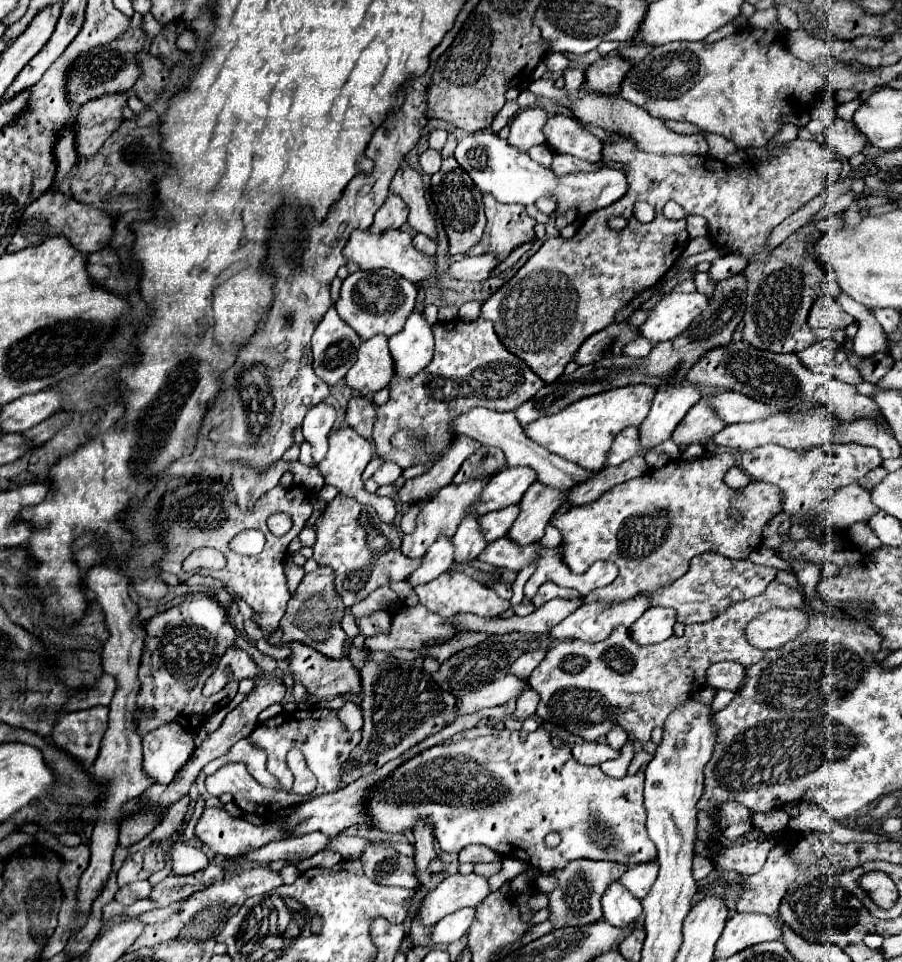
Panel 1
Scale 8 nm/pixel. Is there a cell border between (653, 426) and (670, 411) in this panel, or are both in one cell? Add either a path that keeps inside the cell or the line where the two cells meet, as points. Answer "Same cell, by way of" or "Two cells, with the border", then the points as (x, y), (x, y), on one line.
Same cell, by way of (662, 420)

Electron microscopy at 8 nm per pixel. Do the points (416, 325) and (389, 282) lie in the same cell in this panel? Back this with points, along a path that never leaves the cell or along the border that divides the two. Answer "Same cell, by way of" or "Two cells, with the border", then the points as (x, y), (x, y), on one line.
Two cells, with the border (389, 338), (392, 335), (399, 333), (404, 328), (407, 318), (411, 315), (411, 312), (414, 310)

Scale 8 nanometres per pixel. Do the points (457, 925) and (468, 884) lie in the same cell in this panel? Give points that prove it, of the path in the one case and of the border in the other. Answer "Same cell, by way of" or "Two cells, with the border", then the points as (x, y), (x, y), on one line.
Two cells, with the border (434, 925), (440, 922), (440, 919), (443, 919), (446, 915), (451, 915), (454, 911), (459, 911), (461, 908), (476, 908)

